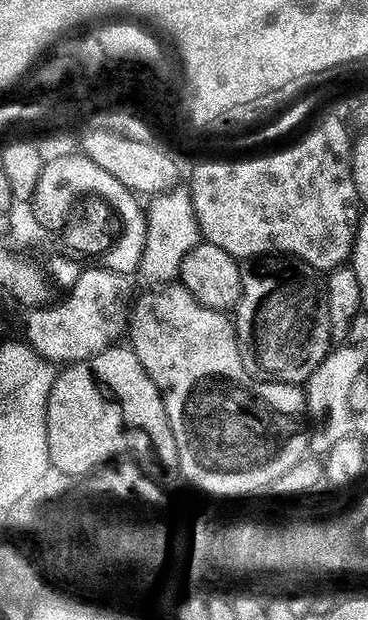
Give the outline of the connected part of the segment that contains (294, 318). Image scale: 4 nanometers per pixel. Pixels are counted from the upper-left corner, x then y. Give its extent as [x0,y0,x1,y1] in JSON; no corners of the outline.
[235,257,334,384]

